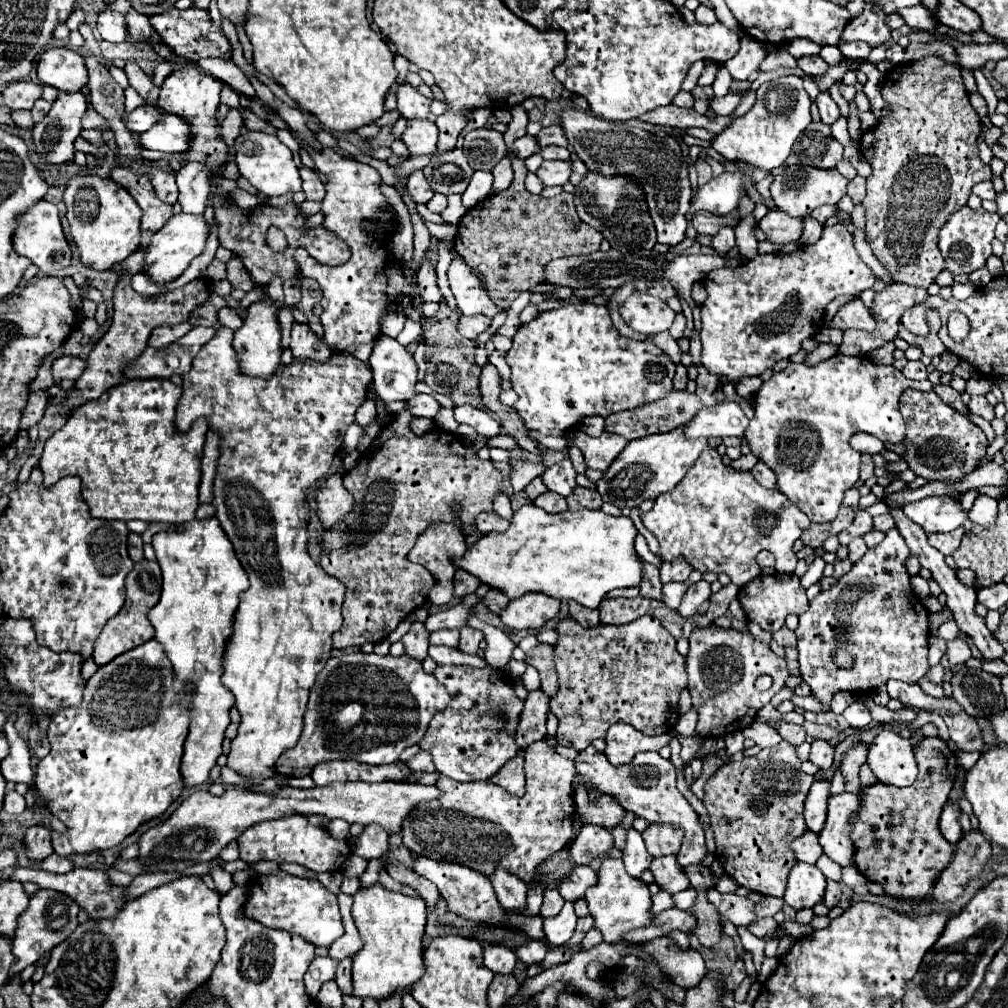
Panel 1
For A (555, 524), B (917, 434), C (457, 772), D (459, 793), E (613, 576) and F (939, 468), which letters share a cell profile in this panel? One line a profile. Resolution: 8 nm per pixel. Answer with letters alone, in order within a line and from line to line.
A E
B F
C
D

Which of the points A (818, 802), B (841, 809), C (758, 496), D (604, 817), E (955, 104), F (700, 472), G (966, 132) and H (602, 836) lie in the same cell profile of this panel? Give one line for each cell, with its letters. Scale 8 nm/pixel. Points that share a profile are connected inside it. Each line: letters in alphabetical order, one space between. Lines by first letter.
A
B
C F
D
E G
H

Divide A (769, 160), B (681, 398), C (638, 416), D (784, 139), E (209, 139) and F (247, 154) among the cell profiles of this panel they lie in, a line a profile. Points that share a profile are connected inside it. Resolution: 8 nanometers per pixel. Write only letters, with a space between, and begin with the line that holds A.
A D
B C
E
F

